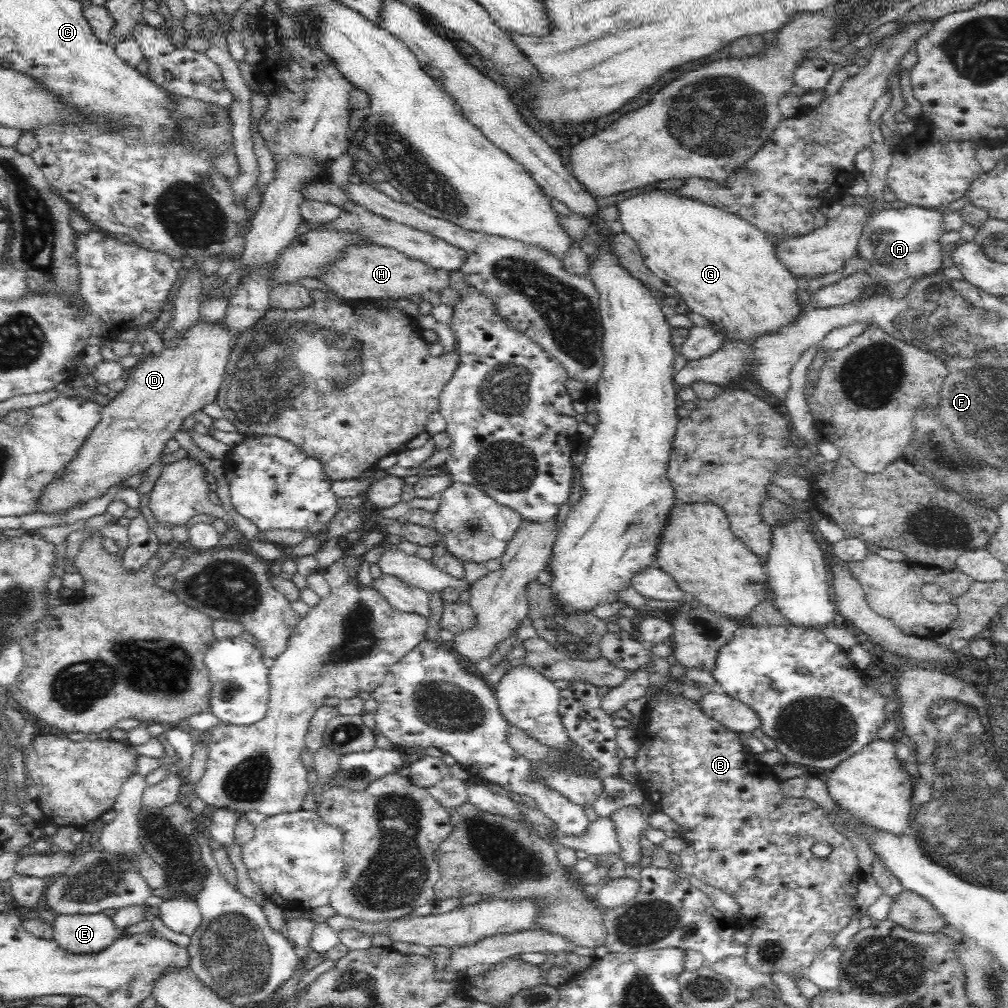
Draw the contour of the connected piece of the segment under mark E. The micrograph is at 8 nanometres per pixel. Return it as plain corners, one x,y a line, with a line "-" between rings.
103,913
59,914
52,927
54,943
72,955
99,954
120,938
114,922

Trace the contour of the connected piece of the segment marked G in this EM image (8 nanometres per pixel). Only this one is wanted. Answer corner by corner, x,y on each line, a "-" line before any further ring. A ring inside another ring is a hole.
654,188
654,190
646,190
634,196
628,196
624,200
614,204
617,210
617,220
622,224
623,232
634,239
638,245
642,256
644,257
645,265
665,283
676,288
677,292
683,298
685,304
691,309
691,312
696,312
707,318
710,322
715,322
718,327
724,327
728,331
729,339
750,340
757,337
759,334
775,331
777,328
784,326
790,322
795,316
798,316
802,310
797,307
795,301
795,290
801,285
800,281
796,281
792,272
778,260
773,247
772,239
766,233
762,232
755,224
736,215
736,213
728,212
717,205
711,205
699,201
691,196
684,195
670,188

